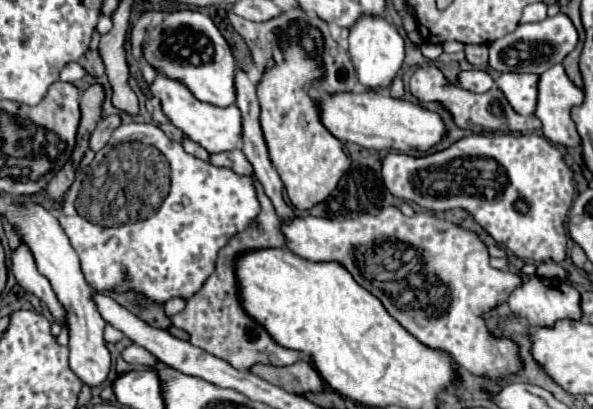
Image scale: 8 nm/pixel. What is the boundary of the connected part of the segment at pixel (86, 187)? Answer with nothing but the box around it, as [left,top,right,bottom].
[59,122,259,302]

